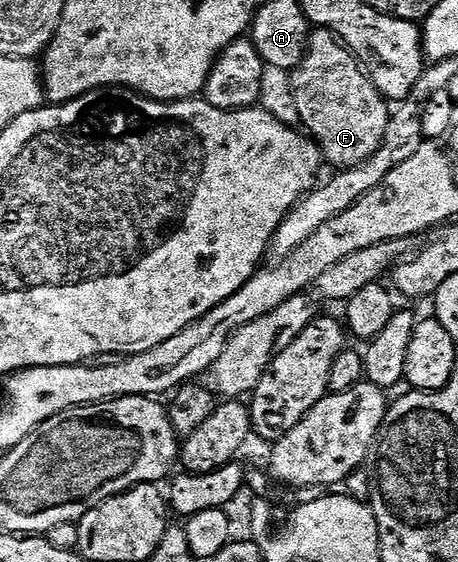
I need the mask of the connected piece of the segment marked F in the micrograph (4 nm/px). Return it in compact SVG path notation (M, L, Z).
M313 30L308 36L308 52L290 76L300 123L320 146L327 166L329 163L332 169L354 167L374 156L386 136L390 107L351 49L334 32Z

